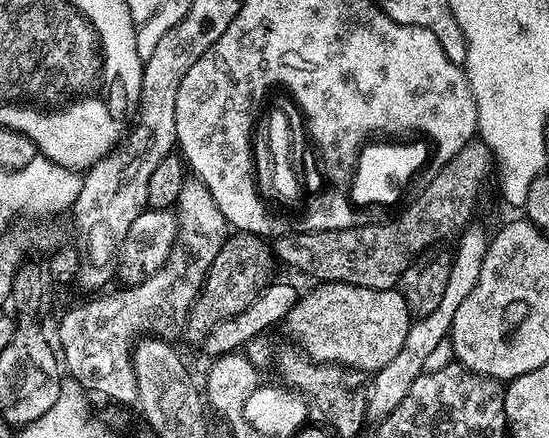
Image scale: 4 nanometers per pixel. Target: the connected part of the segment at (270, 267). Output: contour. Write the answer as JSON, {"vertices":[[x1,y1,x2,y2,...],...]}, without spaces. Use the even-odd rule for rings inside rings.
{"vertices":[[235,231,224,239,221,249,217,249,217,257,213,257,213,265,209,265,205,281,197,293,191,308,187,313,187,320,183,325,181,339,187,343,206,344,209,333,217,325,234,319,272,282,271,275,277,268,277,260,273,254,273,247,264,236]]}

